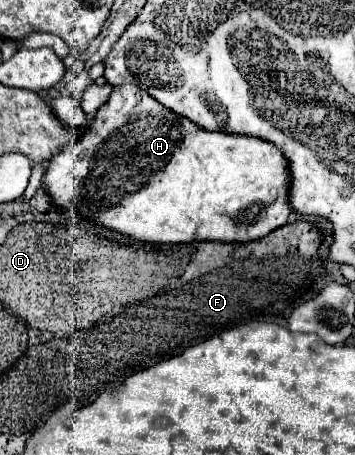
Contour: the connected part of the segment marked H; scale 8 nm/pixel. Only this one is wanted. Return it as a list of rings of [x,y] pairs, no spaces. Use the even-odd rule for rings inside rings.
[[[120,85],[114,87],[110,99],[96,111],[94,123],[66,149],[62,149],[58,155],[54,155],[48,161],[46,173],[44,173],[44,191],[50,197],[50,203],[70,215],[76,215],[80,219],[92,221],[102,225],[104,229],[110,229],[114,233],[120,233],[124,237],[142,241],[142,243],[152,243],[152,245],[186,245],[194,241],[218,241],[218,243],[248,243],[260,237],[266,237],[270,231],[282,227],[290,219],[290,205],[288,205],[288,185],[290,185],[290,173],[288,173],[288,161],[282,155],[280,149],[274,145],[256,139],[256,137],[246,137],[246,135],[228,135],[228,133],[214,133],[214,131],[204,131],[198,125],[190,123],[188,119],[168,111],[162,107],[158,101],[154,101],[148,93],[140,91],[136,85]]]

